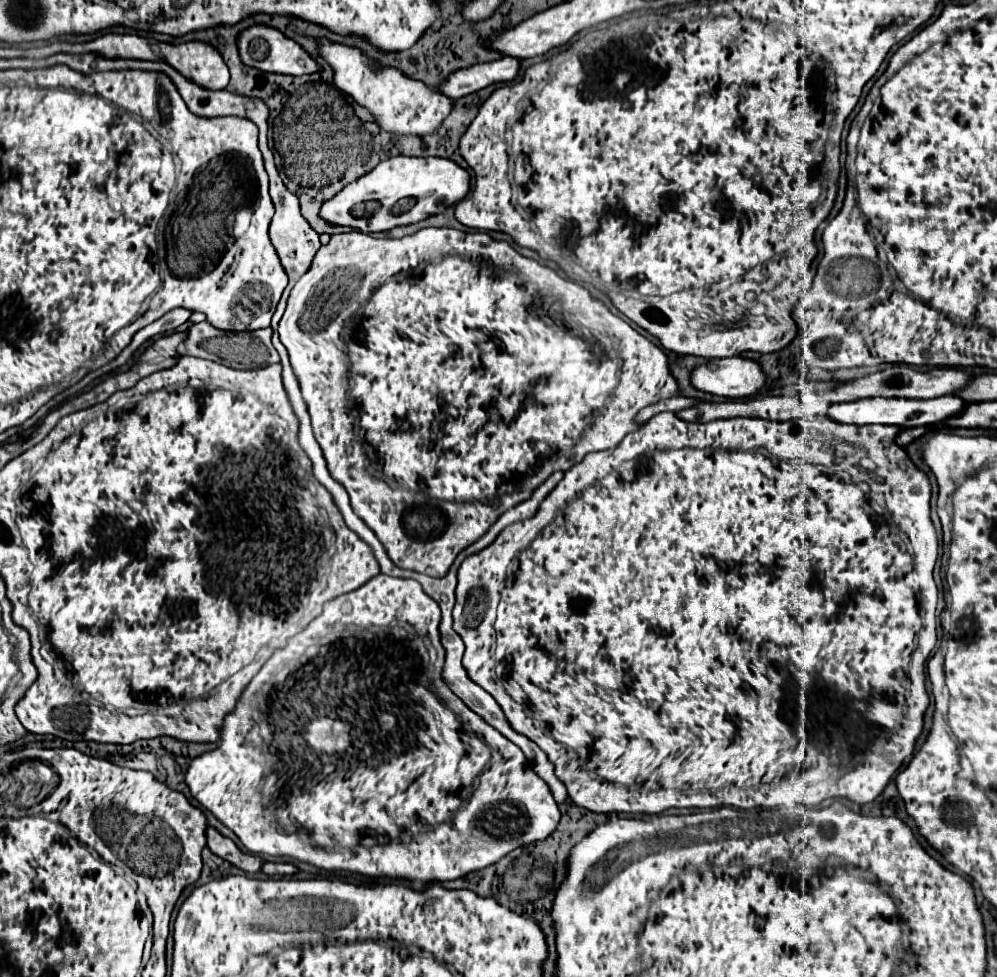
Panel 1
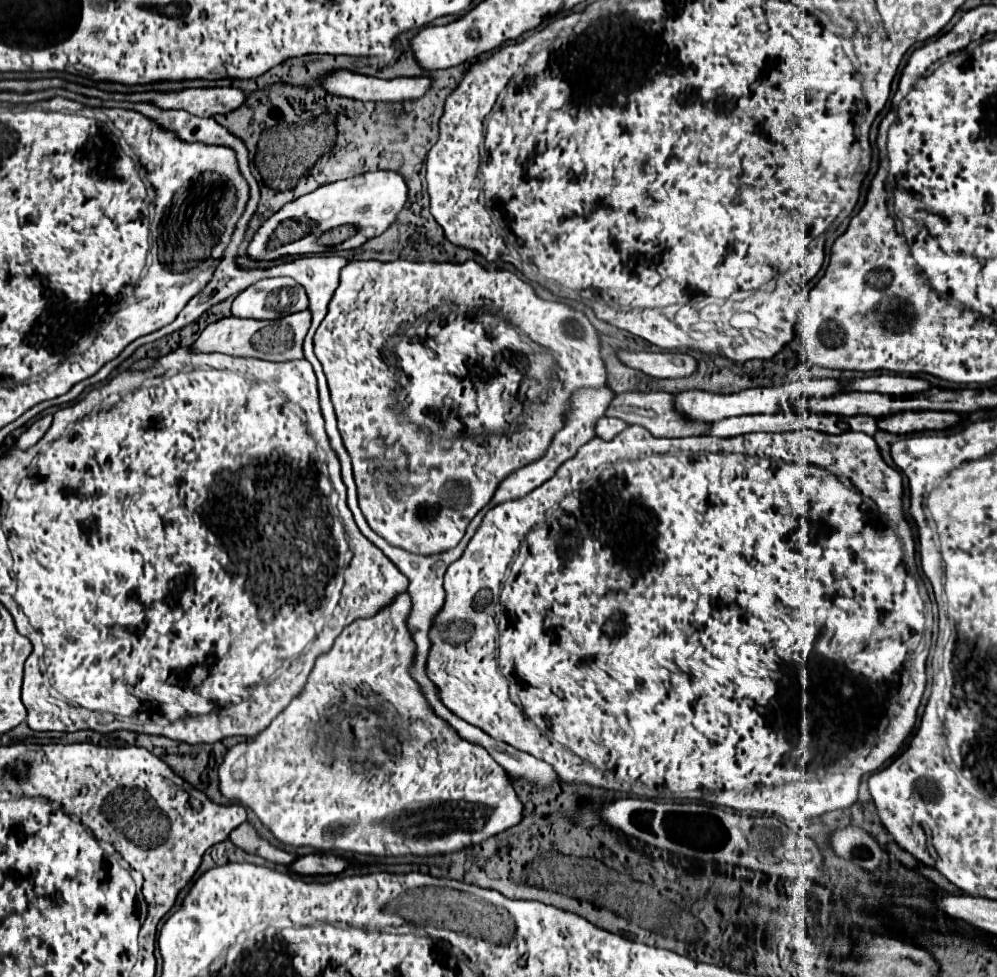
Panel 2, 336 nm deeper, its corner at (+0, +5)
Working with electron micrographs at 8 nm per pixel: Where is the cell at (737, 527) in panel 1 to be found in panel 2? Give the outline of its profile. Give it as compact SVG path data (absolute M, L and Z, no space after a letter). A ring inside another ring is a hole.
M628 425L628 427L626 427L626 429L624 429L624 431L622 431L622 433L618 433L618 435L616 435L616 437L614 437L614 439L610 439L610 441L604 441L604 439L600 439L600 437L594 437L594 439L592 439L592 441L588 441L588 443L586 443L586 445L584 445L584 447L580 447L580 451L578 451L578 453L576 453L576 457L572 457L572 459L570 459L570 461L566 461L566 463L564 463L564 465L560 465L560 467L558 467L558 471L556 471L556 475L554 475L554 477L552 477L552 479L548 479L548 481L546 481L546 483L542 483L542 485L540 485L540 487L536 487L536 489L534 489L534 491L530 491L530 495L526 495L526 497L520 497L520 499L514 499L514 501L506 501L506 503L500 503L500 505L496 505L496 507L492 507L492 509L490 509L490 511L488 511L488 515L486 515L486 517L484 517L484 521L482 521L482 525L480 525L480 527L478 527L478 531L476 531L476 533L474 533L474 537L472 537L472 539L470 539L470 543L468 543L468 547L466 547L466 549L464 549L464 553L462 553L462 557L460 557L460 559L458 559L458 561L454 561L454 563L452 563L452 565L450 565L450 567L448 567L448 571L446 571L446 575L444 575L444 589L446 589L446 603L444 603L444 607L442 607L442 611L440 611L440 613L438 613L438 617L436 617L436 621L434 621L434 625L432 625L432 631L430 631L430 641L432 641L432 651L430 651L430 657L428 657L428 665L426 665L426 667L428 667L428 677L430 677L430 679L432 679L432 681L434 681L434 683L436 683L436 685L438 685L438 689L440 689L440 699L442 699L442 703L444 703L444 705L446 705L446 707L448 707L448 709L450 709L450 711L452 711L452 713L456 713L456 715L458 715L458 717L462 717L462 719L464 719L464 721L470 721L470 723L472 723L472 725L476 725L476 727L480 727L480 729L482 729L482 731L486 731L486 733L488 733L488 735L492 735L492 737L494 737L494 739L498 739L498 741L504 741L504 743L508 743L508 745L512 745L512 747L516 747L516 749L518 749L518 751L524 751L524 753L530 753L530 755L534 755L534 757L538 757L538 759L542 759L542 761L546 761L546 763L550 763L550 765L552 765L552 767L554 767L554 771L556 771L556 773L558 773L558 777L560 777L560 781L564 781L564 783L570 783L570 785L584 785L584 783L586 783L586 785L592 785L592 787L598 787L598 789L604 789L604 791L622 791L622 793L628 793L628 791L630 791L630 793L634 793L634 795L638 795L638 797L648 797L648 799L662 799L662 797L664 797L664 799L700 799L700 801L708 801L708 803L714 803L714 805L724 805L724 807L732 807L732 809L736 809L736 811L741 811L741 812L742 812L742 811L750 811L750 812L754 812L754 814L765 814L765 815L769 815L769 816L770 816L770 815L777 815L777 816L779 816L779 817L786 817L786 819L810 819L810 817L818 817L818 815L822 815L822 813L826 813L826 811L834 811L834 809L846 809L846 807L850 807L850 805L854 805L854 803L856 803L856 799L858 799L858 787L860 787L860 779L862 779L862 775L864 775L864 773L872 773L872 769L878 769L878 767L882 767L882 765L884 765L884 763L886 763L886 761L888 761L888 759L890 759L890 757L894 757L894 755L896 755L896 753L898 753L898 751L900 751L900 749L902 749L902 745L904 745L904 741L906 741L906 739L908 739L908 735L910 735L910 733L912 733L912 729L914 729L914 723L916 723L916 711L918 711L918 705L920 705L920 703L918 703L918 701L920 701L920 699L922 699L922 693L924 693L924 690L925 690L925 686L926 686L926 660L927 660L927 657L928 657L928 654L929 654L929 650L930 650L930 648L931 648L931 645L932 645L932 642L931 642L931 637L932 637L932 627L933 627L933 623L934 623L934 616L933 616L933 611L932 611L932 604L931 604L931 601L930 601L930 598L929 598L929 595L928 595L928 592L927 592L927 589L926 589L926 588L925 588L925 585L924 585L924 584L920 584L920 581L918 581L918 580L917 580L917 579L916 579L916 578L914 578L914 575L912 575L912 571L910 571L910 565L912 565L912 563L914 563L914 559L916 559L916 555L914 555L914 533L912 533L912 527L910 527L910 523L908 523L908 519L906 519L906 515L904 515L904 503L902 503L902 497L904 497L904 485L902 485L902 475L900 475L900 473L898 473L898 471L896 471L896 469L894 469L894 467L890 467L890 465L886 465L886 461L884 461L884 459L882 459L882 455L880 455L880 449L878 449L878 445L876 445L876 441L874 441L874 437L870 437L870 435L866 435L866 433L842 433L842 435L826 435L826 433L818 433L818 431L812 431L812 429L802 429L802 431L792 431L792 433L746 433L746 437L726 437L726 439L724 439L724 437L708 437L708 435L700 435L700 437L674 437L674 439L666 439L666 437L654 437L654 435L652 435L652 433L650 433L650 431L648 431L648 429L644 429L644 427L640 427L640 425ZM606 463L610 463L610 469L606 469L606 473L602 473L602 477L598 477L598 481L594 481L594 485L590 485L590 489L578 489L578 487L580 487L580 485L582 485L582 483L586 483L586 481L590 481L590 479L592 479L592 477L596 477L596 475L598 475L598 467L602 467L602 465L606 465ZM588 763L590 763L590 765L592 765L592 767L594 767L594 769L598 769L598 771L602 771L602 777L594 777L594 769L588 769Z

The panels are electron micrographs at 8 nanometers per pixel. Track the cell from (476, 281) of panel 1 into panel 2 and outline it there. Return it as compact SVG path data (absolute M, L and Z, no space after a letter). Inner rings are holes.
M396 259L396 261L388 261L388 263L382 263L382 261L348 261L348 265L346 265L346 267L342 267L342 273L340 273L340 285L338 285L338 289L334 291L334 297L332 297L332 299L330 299L330 303L328 303L328 313L326 313L324 321L320 323L320 327L318 327L318 331L316 331L316 335L314 335L314 353L316 353L318 361L322 363L322 367L324 367L324 375L326 375L326 379L328 379L330 399L332 399L332 405L334 405L334 411L336 411L336 417L338 417L338 431L340 431L340 435L342 435L344 447L346 447L346 451L350 453L352 467L354 467L354 479L356 479L356 485L358 485L358 503L360 503L360 509L362 509L362 513L364 513L364 517L366 517L368 525L372 527L372 531L376 531L376 533L378 533L382 539L386 539L390 545L400 547L400 549L410 551L410 553L418 553L418 555L436 555L436 553L448 551L448 549L452 549L452 547L456 547L456 545L460 543L460 539L464 537L466 525L474 519L474 515L476 515L484 505L488 505L488 503L490 503L490 497L494 497L494 489L498 489L500 481L504 481L506 477L510 477L510 473L516 473L518 469L522 469L522 467L526 467L526 465L530 465L530 463L538 461L538 457L542 457L542 453L546 453L546 449L550 447L550 443L552 443L552 439L554 439L554 433L556 433L558 429L562 429L562 425L564 425L564 413L568 413L568 411L570 411L570 403L572 403L570 399L572 399L572 395L576 393L576 389L584 389L584 387L594 387L594 389L598 389L598 387L604 387L604 385L608 383L608 371L606 371L604 359L600 357L600 331L592 327L592 333L590 333L590 331L582 331L582 333L585 334L578 336L579 338L570 337L570 334L566 329L564 329L564 321L578 321L582 327L592 327L592 325L590 325L590 321L588 321L588 317L586 317L582 311L576 311L574 307L570 307L570 305L566 305L566 303L540 299L540 297L536 295L534 287L532 287L530 283L526 283L526 281L518 279L512 271L508 271L508 269L498 269L498 267L492 267L492 265L490 265L490 267L484 267L484 265L480 265L478 261L474 261L474 259L468 259L468 261L464 261L464 263L452 263L452 261L442 261L442 263L440 263L440 261L424 261L424 263L420 261L420 263L418 263L418 261L406 261L406 259ZM436 307L440 307L440 311L442 311L444 307L462 307L462 309L468 309L468 315L464 315L464 313L460 313L460 311L454 311L454 315L452 315L452 317L442 319L442 313L440 313L440 315L436 315ZM540 345L552 351L554 361L556 361L556 369L554 369L554 361L550 361L550 357L546 357L546 353L542 353ZM404 399L406 399L406 401L410 401L408 405L416 405L414 409L412 409L412 407L408 407L408 409L406 409L406 417L408 417L408 420L402 416L404 415ZM429 433L440 435L440 439L450 439L450 441L452 441L452 445L450 445L448 449L444 449L444 447L440 447L440 445L430 445ZM488 437L492 437L492 453L490 453L490 451L488 451L488 447L486 447Z

